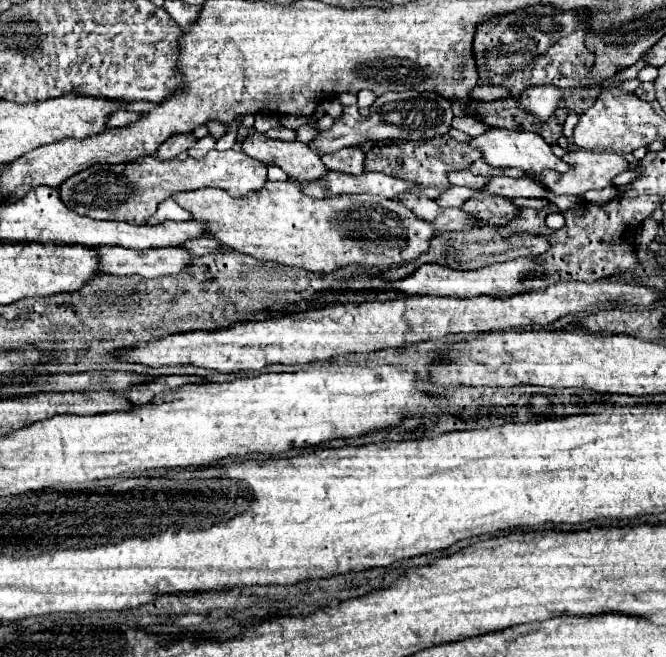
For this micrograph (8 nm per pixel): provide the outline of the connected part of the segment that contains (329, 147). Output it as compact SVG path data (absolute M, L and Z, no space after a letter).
M404 91L404 93L386 93L382 97L376 97L372 103L372 113L370 117L362 117L358 113L356 105L344 107L344 113L340 119L334 121L330 129L320 129L316 127L318 135L308 143L314 153L326 155L334 153L340 147L350 147L366 141L382 141L382 139L410 139L410 141L420 141L420 139L432 139L436 135L448 133L452 127L452 109L450 101L444 97L438 97L436 93L418 93L418 91Z

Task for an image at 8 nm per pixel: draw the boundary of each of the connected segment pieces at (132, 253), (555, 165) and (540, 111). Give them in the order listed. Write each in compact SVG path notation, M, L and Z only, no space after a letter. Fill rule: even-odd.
M118 245L96 247L100 257L100 275L140 275L144 279L156 279L162 275L180 273L192 259L186 249L126 249Z
M488 129L478 137L470 139L470 145L474 149L480 149L482 159L492 165L492 167L518 167L530 173L540 173L542 169L556 169L560 173L568 171L570 165L558 159L552 151L550 145L538 135L538 133L528 133L528 131L510 131L510 129Z
M534 87L534 89L526 91L520 105L526 107L536 117L550 117L554 113L556 105L560 105L558 103L560 99L562 99L562 95L554 87Z

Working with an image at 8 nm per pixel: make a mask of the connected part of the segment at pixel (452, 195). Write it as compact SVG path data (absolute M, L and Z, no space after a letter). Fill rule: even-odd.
M450 187L442 193L442 197L436 197L436 201L438 201L438 205L444 205L444 207L460 207L472 195L474 195L474 191L468 187Z

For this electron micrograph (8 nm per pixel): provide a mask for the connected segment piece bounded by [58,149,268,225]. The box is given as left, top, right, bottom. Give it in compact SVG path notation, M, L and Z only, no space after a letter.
M208 151L204 159L192 159L186 161L180 159L168 159L160 161L154 157L140 157L130 163L120 165L92 165L86 171L70 177L58 187L60 199L68 209L92 217L92 219L116 219L116 221L128 221L142 225L150 215L156 213L156 207L168 199L170 195L176 195L180 191L196 191L204 187L214 187L230 193L232 197L244 197L250 191L262 189L262 185L268 181L266 177L266 165L248 157L242 151Z

